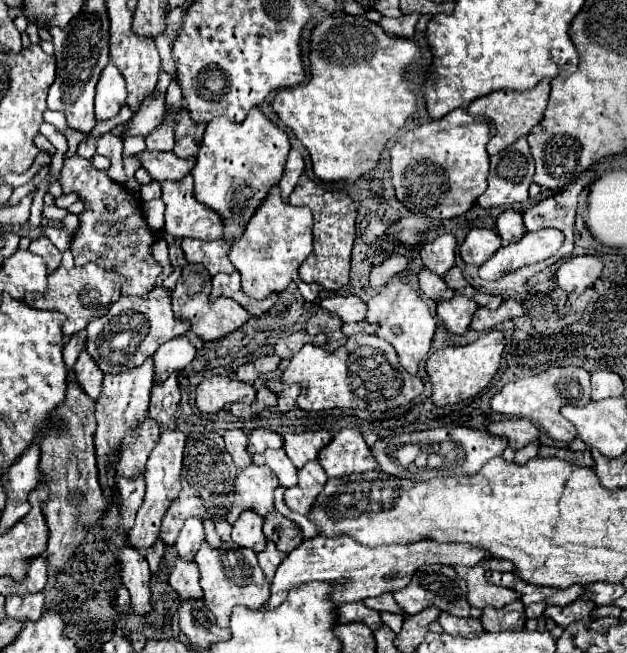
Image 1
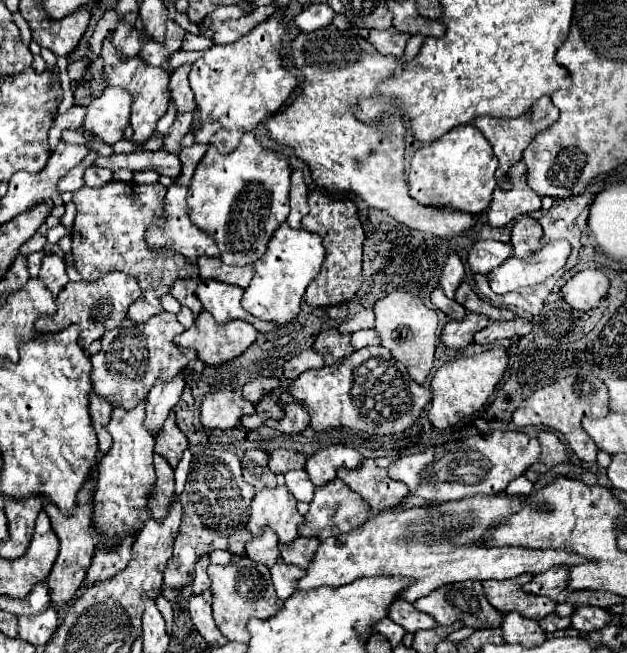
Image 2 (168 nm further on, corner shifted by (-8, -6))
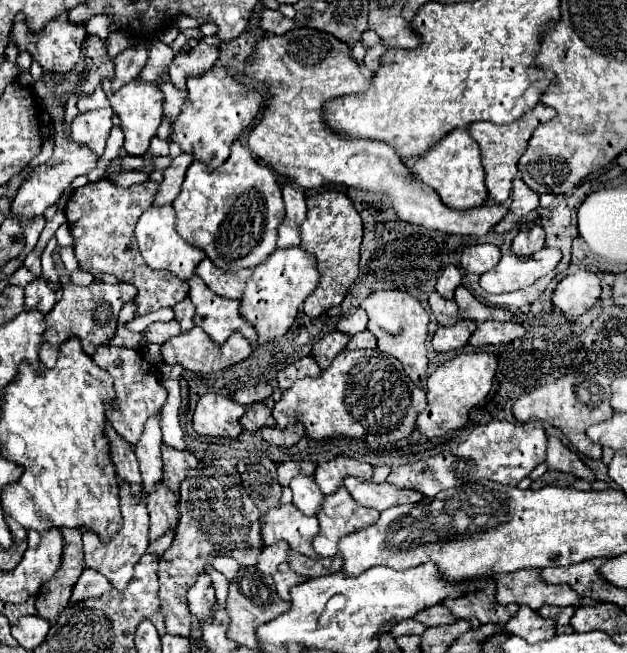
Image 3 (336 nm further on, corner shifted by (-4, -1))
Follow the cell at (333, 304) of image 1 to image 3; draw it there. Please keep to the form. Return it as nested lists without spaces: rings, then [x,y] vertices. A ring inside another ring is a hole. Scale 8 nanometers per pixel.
[[[356,308],[356,312],[352,312],[348,316],[342,316],[336,326],[338,326],[340,332],[352,336],[352,334],[358,334],[358,332],[366,330],[366,324],[368,324],[368,318],[366,318],[364,308]]]

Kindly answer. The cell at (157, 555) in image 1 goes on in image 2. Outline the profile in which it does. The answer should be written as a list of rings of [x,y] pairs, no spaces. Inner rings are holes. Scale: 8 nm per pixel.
[[[160,595],[160,597],[156,599],[156,607],[160,609],[162,617],[166,619],[166,631],[168,631],[168,635],[172,635],[172,605]]]

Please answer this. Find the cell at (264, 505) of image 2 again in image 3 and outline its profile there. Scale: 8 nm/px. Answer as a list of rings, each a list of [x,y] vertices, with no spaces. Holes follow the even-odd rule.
[[[282,504],[278,508],[272,508],[266,514],[266,522],[262,526],[266,546],[284,540],[290,544],[292,550],[310,558],[318,556],[312,550],[312,540],[316,534],[318,534],[318,518],[304,516],[294,504]]]

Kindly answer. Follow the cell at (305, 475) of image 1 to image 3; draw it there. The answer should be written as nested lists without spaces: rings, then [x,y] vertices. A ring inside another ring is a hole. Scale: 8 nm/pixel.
[[[342,486],[336,494],[326,498],[322,510],[318,512],[320,532],[312,544],[316,554],[336,558],[340,554],[338,540],[342,536],[368,528],[370,524],[374,524],[378,520],[378,516],[380,516],[378,510],[360,506],[350,496],[350,492]]]

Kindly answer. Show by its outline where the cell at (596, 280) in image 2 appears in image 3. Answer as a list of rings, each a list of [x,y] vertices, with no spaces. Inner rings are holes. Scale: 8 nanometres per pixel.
[[[578,270],[558,282],[552,304],[568,316],[580,316],[588,312],[600,296],[600,278],[588,270]]]

